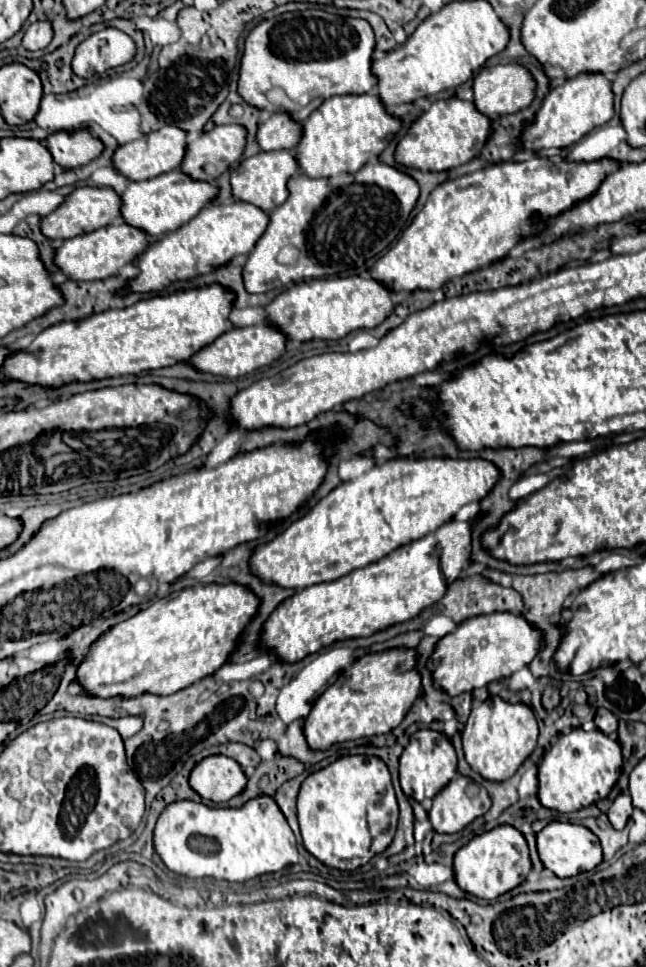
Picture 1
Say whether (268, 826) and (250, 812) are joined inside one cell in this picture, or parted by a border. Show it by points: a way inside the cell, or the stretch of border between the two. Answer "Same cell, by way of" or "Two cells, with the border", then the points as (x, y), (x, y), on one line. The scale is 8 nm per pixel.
Same cell, by way of (258, 825)

